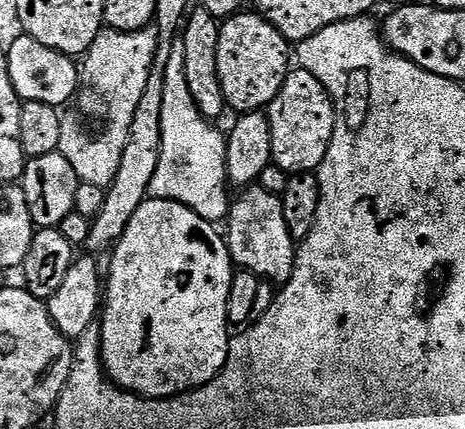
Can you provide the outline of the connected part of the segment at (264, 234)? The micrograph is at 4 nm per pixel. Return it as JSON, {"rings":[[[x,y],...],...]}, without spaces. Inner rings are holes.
{"rings":[[[260,185],[244,188],[232,200],[227,220],[229,255],[238,268],[255,273],[257,278],[274,285],[283,285],[291,277],[295,258],[295,240],[283,217],[281,196],[267,193]]]}

